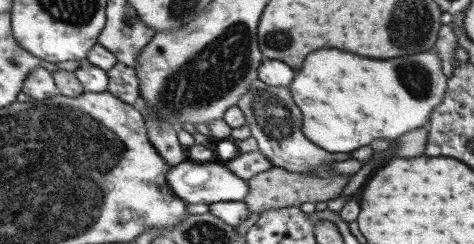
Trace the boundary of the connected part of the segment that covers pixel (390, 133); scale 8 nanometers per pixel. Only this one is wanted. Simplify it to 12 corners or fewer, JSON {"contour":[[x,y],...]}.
{"contour":[[432,48],[308,54],[302,135],[352,152],[427,124],[447,76]]}

